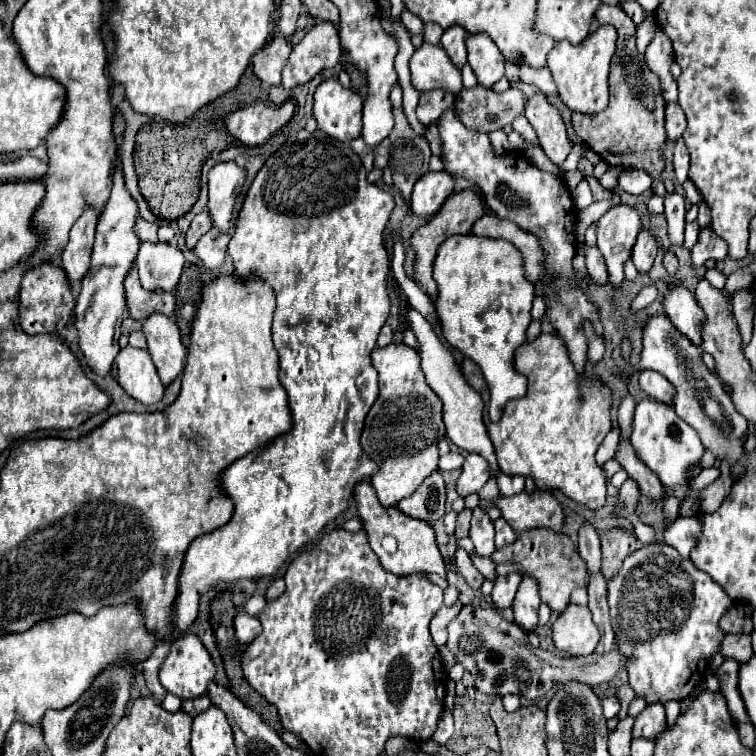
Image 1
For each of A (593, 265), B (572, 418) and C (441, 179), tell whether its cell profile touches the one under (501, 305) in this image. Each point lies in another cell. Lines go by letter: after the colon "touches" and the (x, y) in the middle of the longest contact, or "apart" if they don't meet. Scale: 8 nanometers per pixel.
A: apart
B: touches (519, 396)
C: apart

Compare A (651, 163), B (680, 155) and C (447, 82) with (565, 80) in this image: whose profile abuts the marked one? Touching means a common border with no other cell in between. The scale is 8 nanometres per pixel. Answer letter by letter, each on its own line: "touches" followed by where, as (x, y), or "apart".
A: touches (608, 73)
B: apart
C: apart

